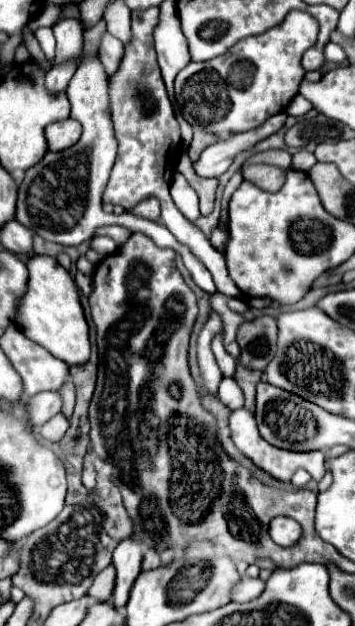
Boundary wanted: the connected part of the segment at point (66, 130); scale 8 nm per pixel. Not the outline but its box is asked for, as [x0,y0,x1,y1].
[45,119,81,151]

